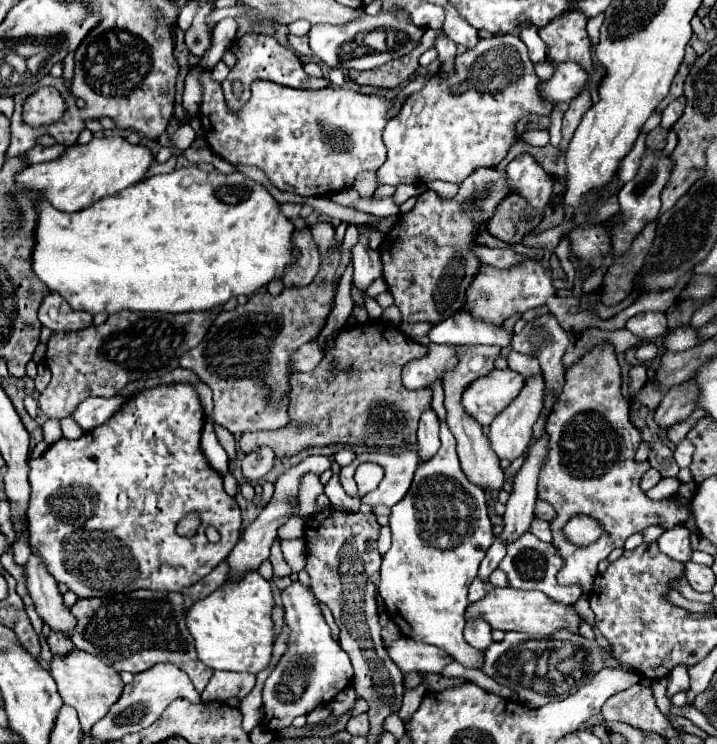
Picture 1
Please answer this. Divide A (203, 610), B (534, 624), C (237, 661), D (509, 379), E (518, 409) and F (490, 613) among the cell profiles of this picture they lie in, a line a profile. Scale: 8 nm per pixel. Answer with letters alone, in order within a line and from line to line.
A C
B F
D
E

